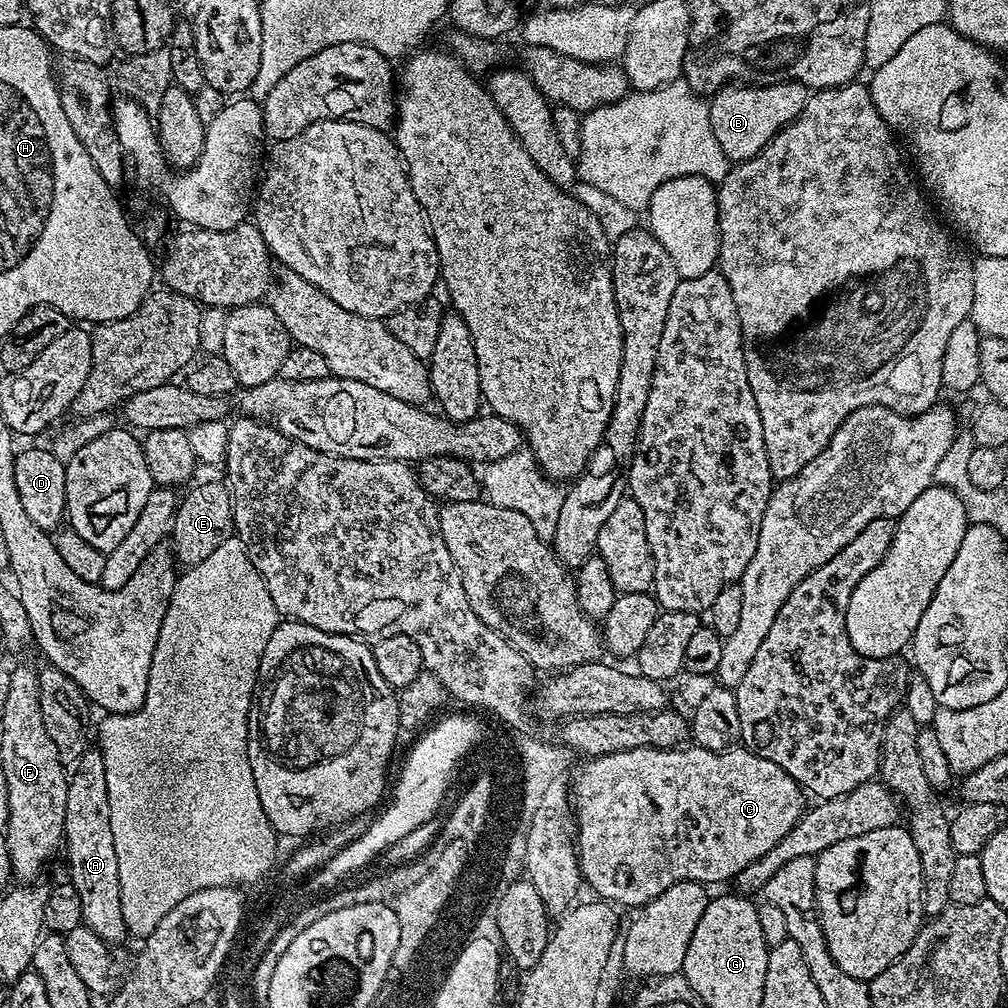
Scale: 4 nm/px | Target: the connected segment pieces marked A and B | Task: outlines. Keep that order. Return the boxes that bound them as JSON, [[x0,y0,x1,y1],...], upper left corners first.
[[62,750,130,946],[708,80,809,162]]

